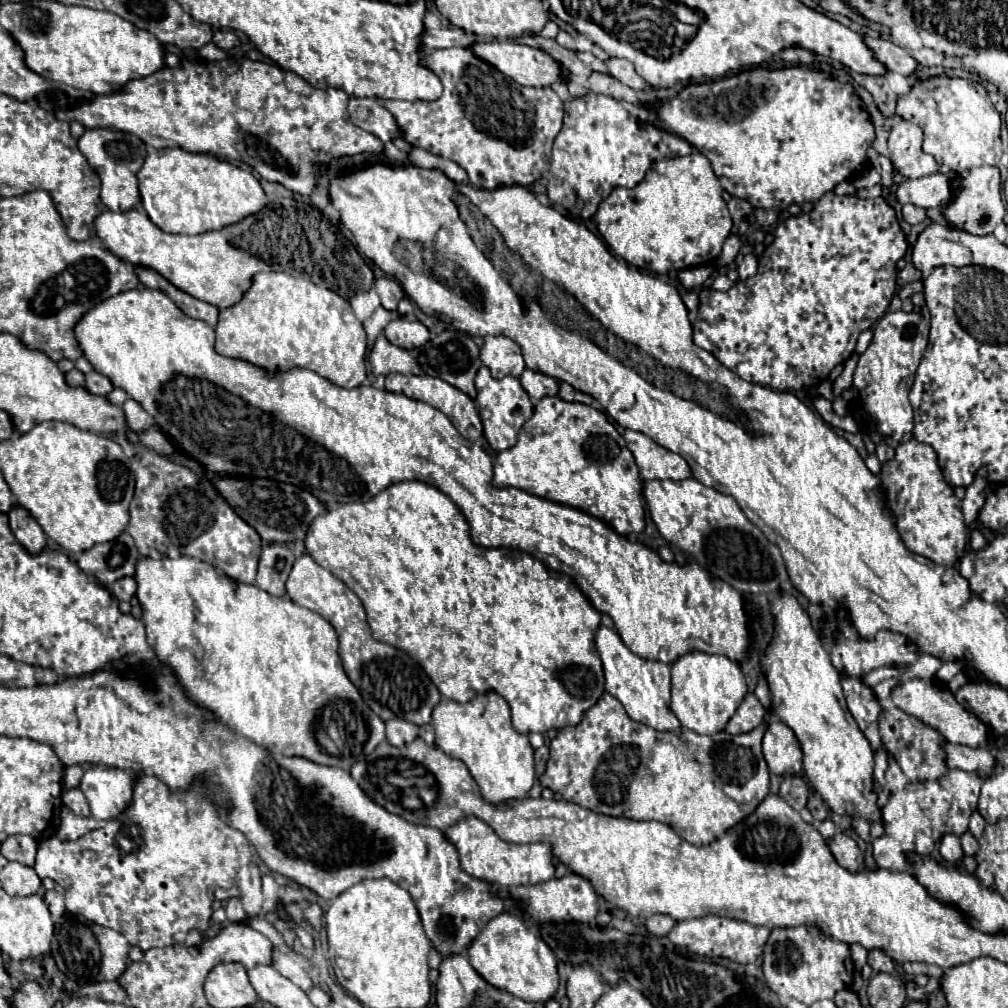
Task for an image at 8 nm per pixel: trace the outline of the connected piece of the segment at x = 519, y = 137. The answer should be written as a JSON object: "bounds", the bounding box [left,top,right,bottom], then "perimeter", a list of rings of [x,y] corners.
{"bounds":[385,47,563,189],"perimeter":[[[451,47],[423,53],[419,63],[431,69],[443,83],[443,93],[435,101],[397,101],[387,99],[385,107],[395,117],[401,137],[411,147],[421,147],[431,155],[455,161],[469,177],[469,181],[483,189],[497,189],[503,185],[531,185],[547,171],[551,145],[563,123],[563,103],[551,87],[521,87],[513,79],[501,75],[491,65],[477,59],[469,49]]]}

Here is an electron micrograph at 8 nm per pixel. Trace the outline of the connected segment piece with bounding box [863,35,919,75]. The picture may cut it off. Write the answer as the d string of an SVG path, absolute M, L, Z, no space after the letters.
M863 35L863 41L867 43L867 47L871 47L871 53L875 55L875 59L883 63L885 69L891 69L901 75L911 75L917 71L919 67L917 61L905 49L897 47L895 43L883 37L869 37L869 35Z

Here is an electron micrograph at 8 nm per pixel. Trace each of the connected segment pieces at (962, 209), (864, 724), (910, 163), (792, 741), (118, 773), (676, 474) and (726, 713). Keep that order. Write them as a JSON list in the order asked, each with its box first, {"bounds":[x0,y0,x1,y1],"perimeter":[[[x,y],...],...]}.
[{"bounds":[943,165,1005,235],"perimeter":[[[983,165],[977,169],[969,169],[963,175],[953,175],[951,185],[955,187],[955,199],[951,199],[951,203],[943,209],[943,219],[947,221],[947,227],[961,229],[971,235],[991,235],[1005,215],[999,167]]]},{"bounds":[843,677,883,753],"perimeter":[[[843,677],[843,695],[851,717],[875,753],[883,747],[877,727],[877,715],[881,713],[881,706],[877,705],[871,689],[867,689],[859,679]]]},{"bounds":[889,117,937,179],"perimeter":[[[901,117],[891,119],[889,127],[889,161],[907,179],[931,175],[937,171],[935,161],[921,151],[921,129]]]},{"bounds":[763,721,801,777],"perimeter":[[[779,721],[767,725],[763,733],[763,759],[775,775],[787,777],[801,773],[801,745],[795,733]]]},{"bounds":[79,765,133,821],"perimeter":[[[91,765],[83,773],[79,789],[89,803],[91,815],[97,821],[111,821],[129,805],[133,777],[119,767]]]},{"bounds":[623,429,691,481],"perimeter":[[[627,429],[623,437],[627,443],[627,449],[635,457],[635,463],[639,465],[643,481],[649,481],[649,479],[683,481],[691,477],[691,471],[685,465],[685,461],[677,453],[671,453],[659,447],[651,437],[631,429]]]},{"bounds":[669,651,747,733],"perimeter":[[[689,651],[671,663],[671,701],[669,707],[683,727],[695,733],[721,731],[747,693],[741,667],[725,655],[709,655],[703,651]]]}]

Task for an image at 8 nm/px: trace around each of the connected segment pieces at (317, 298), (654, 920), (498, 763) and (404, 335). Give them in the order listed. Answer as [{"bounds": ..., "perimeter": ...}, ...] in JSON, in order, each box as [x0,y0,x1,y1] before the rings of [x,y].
[{"bounds":[215,271,367,387],"perimeter":[[[283,271],[257,273],[239,303],[233,303],[231,307],[219,311],[219,319],[215,325],[215,351],[225,357],[245,359],[267,371],[305,367],[339,387],[357,387],[365,381],[367,337],[349,303],[331,289],[319,287],[303,277],[293,277]]]},{"bounds":[645,915,675,937],"perimeter":[[[651,915],[651,917],[645,921],[647,931],[649,931],[651,935],[655,935],[655,937],[665,937],[665,935],[673,929],[673,925],[675,925],[675,921],[673,921],[671,917],[667,917],[667,915]]]},{"bounds":[431,691,535,803],"perimeter":[[[485,691],[463,705],[441,699],[431,711],[431,727],[435,731],[435,745],[467,765],[485,801],[507,803],[527,797],[535,783],[533,747],[527,735],[513,731],[509,705],[499,693]]]},{"bounds":[385,317,429,349],"perimeter":[[[399,317],[385,327],[385,337],[401,349],[415,349],[427,341],[429,329],[421,321],[407,321]]]}]

